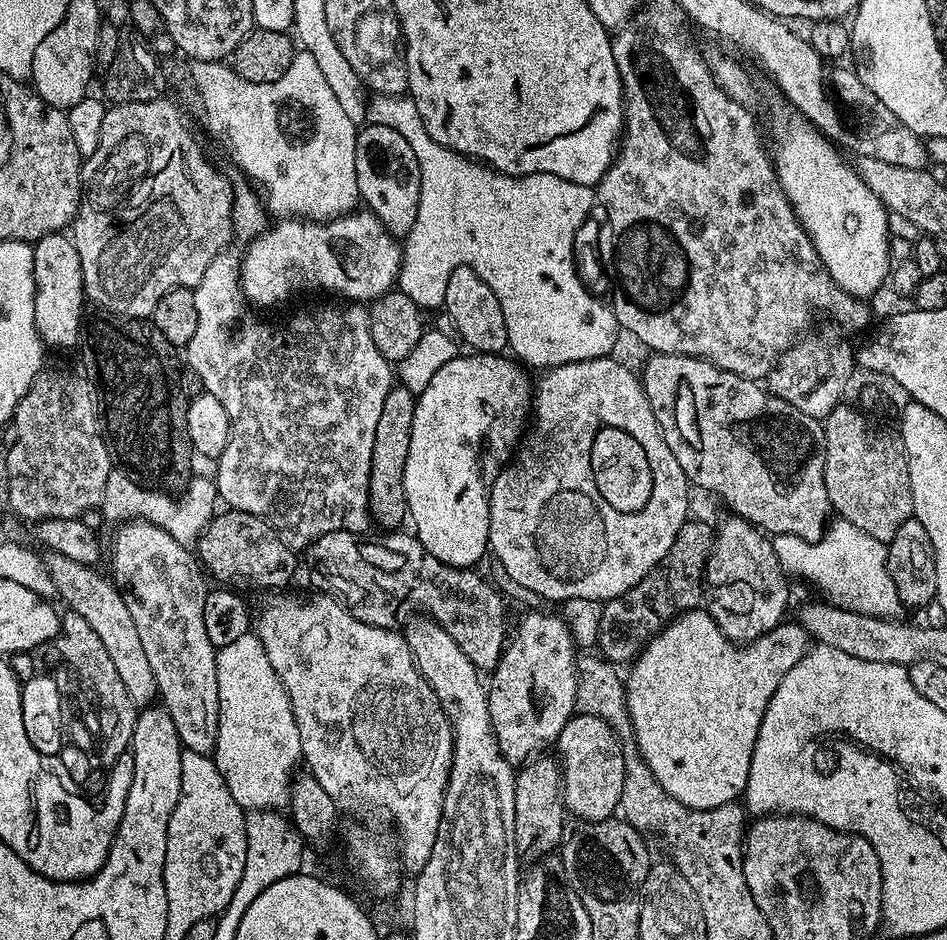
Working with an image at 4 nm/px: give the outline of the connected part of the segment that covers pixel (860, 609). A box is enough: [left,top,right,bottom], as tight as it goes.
[771,519,902,619]

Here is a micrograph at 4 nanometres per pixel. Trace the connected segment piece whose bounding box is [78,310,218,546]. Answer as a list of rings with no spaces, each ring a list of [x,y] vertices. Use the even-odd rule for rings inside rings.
[[[105,310],[92,311],[80,325],[78,353],[84,359],[83,371],[92,374],[96,368],[95,383],[101,389],[108,388],[106,432],[115,459],[119,463],[121,460],[148,487],[143,488],[138,481],[131,480],[120,466],[113,467],[110,478],[106,478],[102,513],[115,522],[143,518],[168,531],[171,538],[184,545],[199,545],[200,535],[218,512],[215,479],[194,477],[177,500],[164,493],[187,482],[194,461],[186,430],[189,397],[184,396],[184,384],[180,381],[177,349],[147,319]],[[152,488],[161,488],[164,492],[155,492]]]

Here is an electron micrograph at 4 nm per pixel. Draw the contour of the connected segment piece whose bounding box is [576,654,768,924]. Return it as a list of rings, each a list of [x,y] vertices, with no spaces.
[[[593,654],[593,656],[577,655],[577,709],[591,716],[602,718],[602,722],[606,722],[614,730],[614,734],[619,738],[622,746],[622,758],[626,762],[626,778],[622,782],[622,798],[620,799],[619,811],[622,813],[623,819],[627,820],[641,834],[657,832],[664,839],[664,844],[668,847],[669,854],[672,855],[669,856],[671,863],[683,872],[686,882],[690,882],[690,886],[696,884],[696,888],[700,888],[700,892],[708,892],[708,912],[740,912],[740,908],[744,908],[744,912],[756,912],[756,920],[760,920],[760,924],[765,924],[768,919],[762,914],[762,910],[758,910],[758,906],[746,886],[746,874],[744,873],[745,809],[736,802],[723,804],[717,808],[707,808],[706,810],[687,808],[682,806],[682,802],[670,798],[670,794],[666,794],[666,790],[662,790],[658,778],[654,778],[650,766],[646,766],[636,742],[632,738],[632,723],[626,706],[625,681],[622,679],[621,673],[619,676],[615,671],[619,672],[599,654]]]

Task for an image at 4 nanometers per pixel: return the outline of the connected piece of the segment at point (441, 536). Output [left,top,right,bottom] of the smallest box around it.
[404,352,534,568]

